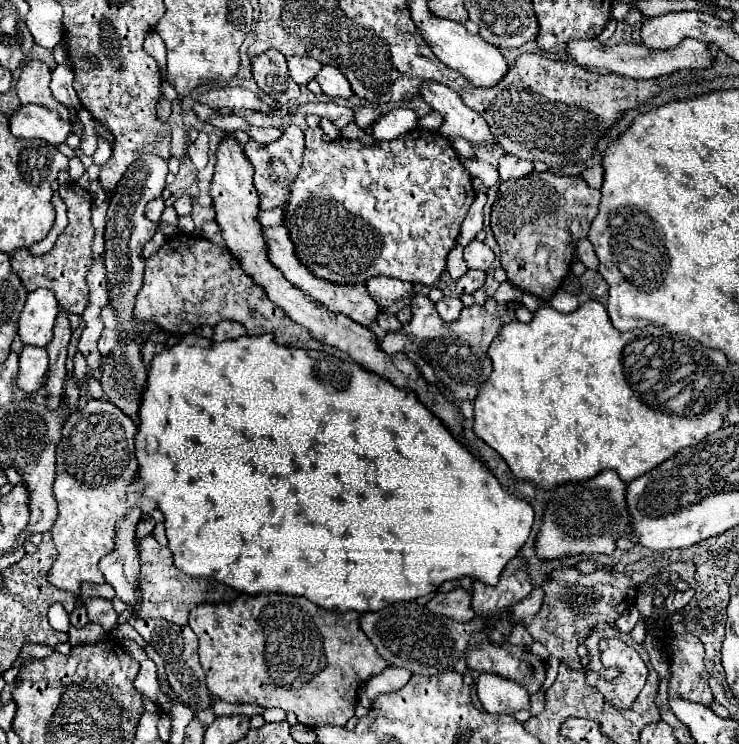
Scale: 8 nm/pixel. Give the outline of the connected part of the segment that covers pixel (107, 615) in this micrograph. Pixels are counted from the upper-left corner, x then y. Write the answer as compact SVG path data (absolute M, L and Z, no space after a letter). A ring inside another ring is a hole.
M88 598L84 602L84 608L88 612L88 620L94 624L100 624L106 632L110 632L116 626L116 612L112 608L112 602L106 598Z

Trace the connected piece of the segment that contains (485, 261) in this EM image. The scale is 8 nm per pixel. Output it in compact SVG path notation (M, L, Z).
M472 240L466 248L464 248L464 262L468 268L472 270L482 270L488 272L492 262L494 262L494 252L478 240Z

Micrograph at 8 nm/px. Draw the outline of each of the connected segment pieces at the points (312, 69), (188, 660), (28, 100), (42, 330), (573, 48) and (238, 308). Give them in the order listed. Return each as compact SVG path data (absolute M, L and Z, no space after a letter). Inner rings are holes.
M290 56L288 58L288 74L300 86L308 84L320 72L320 68L322 64L318 60L312 60L310 56Z
M124 612L122 614L122 622L128 622L164 660L166 666L166 676L168 676L168 684L172 688L172 692L196 714L198 710L206 710L212 704L212 696L206 688L206 676L204 670L198 662L198 638L192 632L192 628L180 626L180 624L172 624L166 620L140 620L140 618L132 618L132 614Z
M28 60L22 66L22 74L16 84L16 92L18 92L18 98L24 106L38 104L38 106L54 108L54 110L58 110L58 114L64 120L69 120L70 112L62 104L58 104L50 92L50 70L44 62Z
M38 288L28 292L24 310L18 318L18 336L22 344L44 348L52 340L58 312L58 302L52 294L48 294L48 290Z
M596 38L594 40L572 40L568 42L568 54L582 66L582 68L606 68L608 72L622 74L628 78L658 78L666 76L684 68L692 70L704 70L704 66L712 66L712 54L708 54L708 46L700 40L694 38L684 38L680 46L672 50L650 50L644 44L634 44L634 42L624 42L624 44L614 44L614 46L602 46Z
M182 232L182 234L172 234L172 236L168 236L166 240L164 240L164 244L160 246L160 250L154 254L154 256L150 256L150 258L146 258L146 272L144 272L144 286L142 286L142 290L140 290L140 294L138 294L138 298L136 298L136 306L134 306L134 316L136 318L140 318L140 320L144 320L144 322L156 322L162 330L166 330L166 332L170 332L170 334L174 334L174 336L184 336L184 332L188 334L188 332L194 332L197 327L204 326L204 324L208 324L208 326L216 326L222 318L226 318L226 320L232 320L232 322L240 322L244 328L246 328L246 336L262 336L262 334L274 334L274 342L278 342L278 344L284 344L284 346L300 346L302 342L308 342L312 336L310 336L310 332L304 328L304 326L300 326L300 324L296 324L284 310L280 310L278 306L274 306L272 302L270 302L270 298L266 296L266 292L264 292L264 288L260 288L258 284L254 284L254 280L240 268L240 264L238 264L238 260L226 250L226 248L222 248L222 246L216 246L214 242L210 242L210 240L206 240L206 238L202 238L202 236L194 236L194 234L186 234L186 232Z

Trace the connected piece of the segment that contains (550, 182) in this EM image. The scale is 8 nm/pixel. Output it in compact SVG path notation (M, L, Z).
M532 172L518 180L500 182L496 202L492 204L490 228L500 246L500 264L506 270L508 282L512 282L518 290L530 292L542 300L550 300L562 286L564 276L570 272L574 254L574 242L578 238L586 238L590 230L590 222L596 218L596 208L600 202L600 190L590 188L580 182L578 176L558 176L552 172Z

